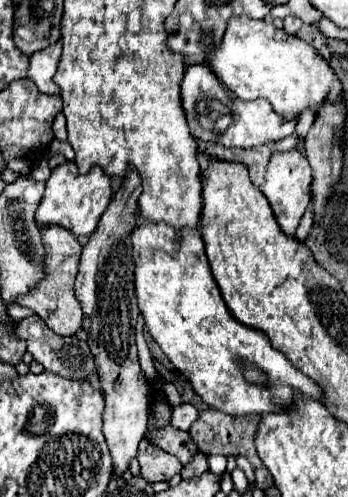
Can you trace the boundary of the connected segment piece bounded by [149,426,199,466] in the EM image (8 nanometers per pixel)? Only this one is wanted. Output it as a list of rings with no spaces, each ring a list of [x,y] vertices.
[[[165,426],[161,430],[149,430],[149,436],[151,436],[153,444],[157,444],[165,452],[177,456],[183,466],[193,458],[195,452],[199,452],[199,448],[191,440],[189,432],[181,432],[177,428],[173,428],[173,426]]]

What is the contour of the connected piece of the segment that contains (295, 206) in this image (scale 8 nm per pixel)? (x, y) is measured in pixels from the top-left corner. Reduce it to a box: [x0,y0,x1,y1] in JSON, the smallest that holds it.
[261,150,311,236]

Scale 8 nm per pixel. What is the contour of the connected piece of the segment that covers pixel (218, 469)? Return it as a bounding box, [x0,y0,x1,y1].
[207,455,227,475]

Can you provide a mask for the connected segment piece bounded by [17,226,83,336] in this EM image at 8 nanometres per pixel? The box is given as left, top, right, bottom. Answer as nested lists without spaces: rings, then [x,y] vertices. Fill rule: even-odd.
[[[39,226],[41,230],[41,242],[45,248],[45,278],[33,288],[29,294],[17,298],[17,304],[27,306],[35,310],[39,318],[59,336],[73,336],[77,330],[81,330],[83,324],[83,312],[79,302],[73,294],[73,282],[79,268],[79,256],[81,256],[81,244],[77,238],[59,226]]]

